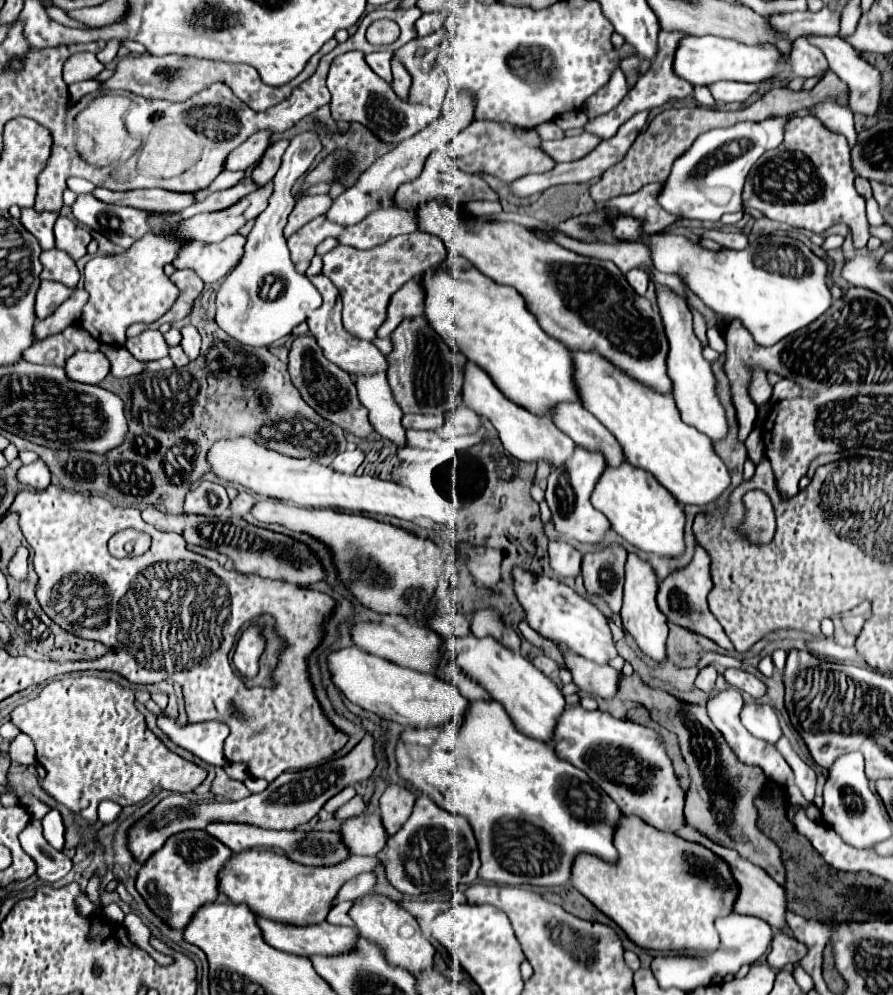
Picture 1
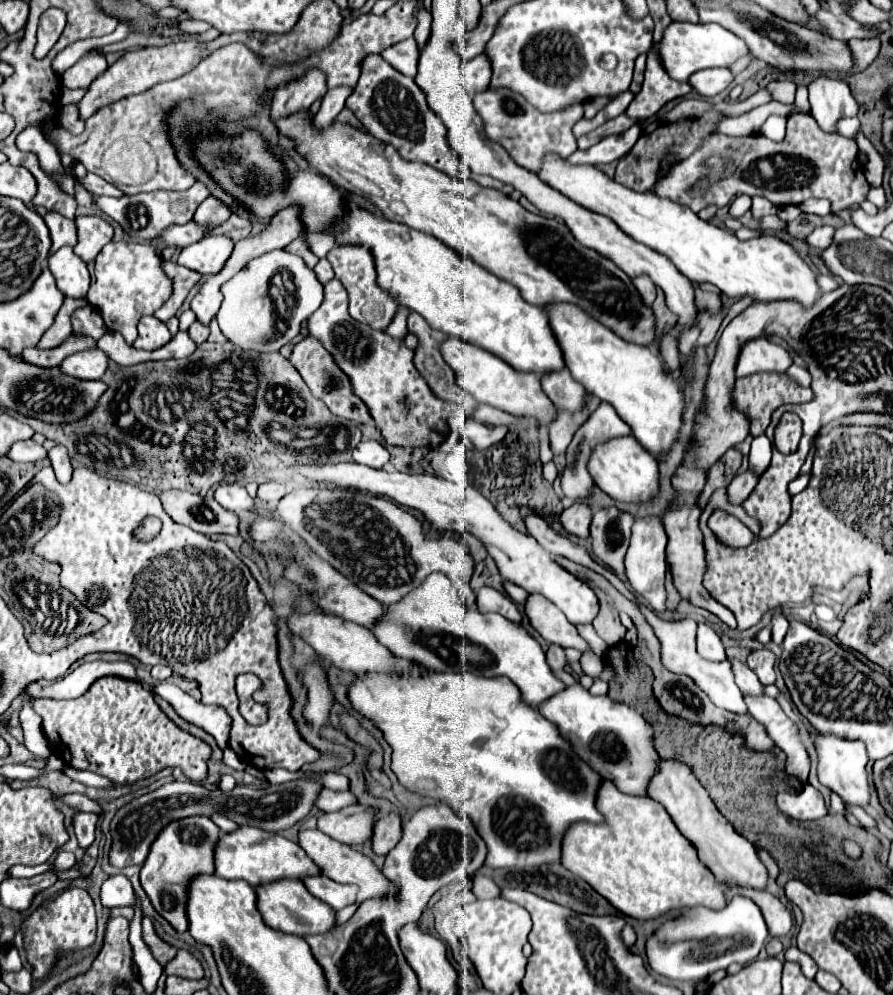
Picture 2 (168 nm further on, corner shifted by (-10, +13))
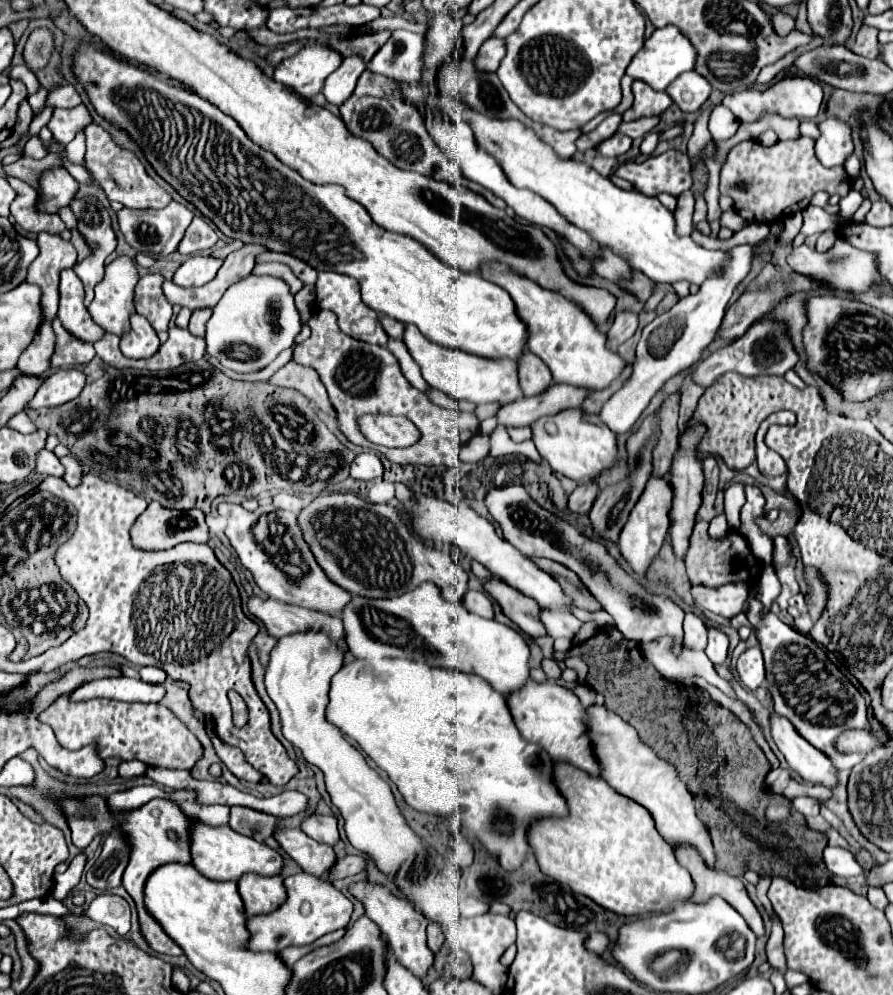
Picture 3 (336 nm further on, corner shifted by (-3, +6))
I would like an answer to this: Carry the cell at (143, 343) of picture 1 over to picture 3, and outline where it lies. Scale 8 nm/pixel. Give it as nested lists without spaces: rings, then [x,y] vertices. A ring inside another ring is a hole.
[[[140,314],[130,316],[130,330],[122,334],[120,350],[128,358],[150,358],[158,352],[160,340],[148,320]]]

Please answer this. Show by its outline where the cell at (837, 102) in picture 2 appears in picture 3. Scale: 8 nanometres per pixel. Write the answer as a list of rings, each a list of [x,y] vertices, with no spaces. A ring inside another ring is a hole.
[[[828,118],[818,124],[820,128],[820,138],[816,140],[816,156],[818,160],[826,166],[844,166],[848,156],[852,154],[852,138],[850,138],[850,126],[836,120]]]

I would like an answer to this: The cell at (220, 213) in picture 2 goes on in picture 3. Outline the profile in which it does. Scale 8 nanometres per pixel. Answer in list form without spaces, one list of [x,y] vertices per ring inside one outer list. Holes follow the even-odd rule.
[[[196,216],[186,230],[186,236],[178,246],[178,252],[184,256],[200,254],[204,250],[210,250],[216,242],[218,242],[218,236],[216,236],[214,228],[210,228],[200,216]]]

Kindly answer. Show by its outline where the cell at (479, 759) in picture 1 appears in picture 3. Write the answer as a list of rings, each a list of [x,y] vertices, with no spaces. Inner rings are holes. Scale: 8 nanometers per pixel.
[[[382,658],[382,660],[354,660],[352,664],[344,664],[332,678],[330,692],[328,692],[328,706],[326,706],[326,720],[334,724],[342,734],[350,736],[352,740],[358,742],[358,746],[384,770],[388,772],[390,780],[398,786],[400,794],[404,796],[406,804],[412,806],[414,810],[428,812],[428,814],[438,814],[438,816],[452,816],[458,820],[464,830],[472,836],[476,836],[488,852],[496,852],[500,864],[508,870],[520,868],[524,862],[524,856],[530,852],[528,840],[526,840],[526,830],[532,820],[542,818],[542,816],[566,816],[568,808],[564,798],[560,796],[558,788],[552,782],[552,758],[536,744],[530,744],[522,738],[518,732],[516,724],[512,722],[512,714],[506,706],[506,698],[496,692],[490,684],[484,684],[480,676],[448,670],[448,668],[434,668],[424,662],[414,662],[414,660],[404,660],[404,658]]]

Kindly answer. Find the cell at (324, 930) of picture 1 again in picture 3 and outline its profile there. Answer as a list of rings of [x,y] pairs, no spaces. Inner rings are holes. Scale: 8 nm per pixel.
[[[246,874],[238,880],[238,892],[244,900],[246,916],[264,914],[270,910],[276,910],[284,900],[284,884],[280,876],[260,876],[260,874]]]

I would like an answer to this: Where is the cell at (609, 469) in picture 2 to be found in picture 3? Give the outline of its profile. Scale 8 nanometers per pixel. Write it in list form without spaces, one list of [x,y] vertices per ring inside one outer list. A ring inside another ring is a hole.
[[[568,408],[556,416],[544,416],[536,420],[536,424],[530,428],[532,442],[536,444],[540,456],[552,466],[554,472],[560,472],[572,480],[586,482],[590,478],[598,478],[606,468],[614,464],[616,434],[612,434],[596,414],[588,414],[582,408]]]

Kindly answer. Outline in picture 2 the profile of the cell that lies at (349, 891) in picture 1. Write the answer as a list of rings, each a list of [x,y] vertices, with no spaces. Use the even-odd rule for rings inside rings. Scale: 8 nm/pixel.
[[[317,875],[317,877],[303,877],[305,887],[317,895],[317,899],[329,903],[335,911],[355,903],[355,895],[357,895],[357,887],[355,885],[347,885],[347,883],[337,883],[329,877]]]

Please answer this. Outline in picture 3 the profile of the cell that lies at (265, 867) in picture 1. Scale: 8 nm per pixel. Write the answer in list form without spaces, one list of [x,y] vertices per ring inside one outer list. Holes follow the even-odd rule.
[[[202,820],[190,822],[190,856],[192,866],[210,880],[238,880],[246,872],[276,876],[282,868],[282,856],[262,842],[240,836],[230,826],[208,826]]]

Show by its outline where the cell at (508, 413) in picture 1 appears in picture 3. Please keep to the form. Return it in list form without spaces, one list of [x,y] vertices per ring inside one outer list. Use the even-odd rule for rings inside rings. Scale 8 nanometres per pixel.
[[[412,324],[404,326],[402,342],[406,344],[410,356],[418,362],[424,380],[432,388],[448,394],[454,400],[468,400],[474,404],[488,404],[488,402],[508,404],[522,396],[516,374],[516,362],[510,358],[484,358],[484,356],[468,354],[464,350],[434,344],[426,340],[422,332],[418,332]]]

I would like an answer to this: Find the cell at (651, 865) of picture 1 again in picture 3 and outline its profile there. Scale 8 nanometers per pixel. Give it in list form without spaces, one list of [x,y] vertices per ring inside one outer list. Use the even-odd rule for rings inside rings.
[[[554,762],[554,784],[568,802],[568,816],[534,820],[528,828],[528,844],[532,846],[536,862],[546,876],[568,884],[574,892],[592,898],[602,908],[624,916],[664,912],[674,902],[690,898],[694,890],[692,878],[678,864],[672,846],[656,832],[654,820],[646,808],[618,794],[604,778],[592,776],[568,762]]]

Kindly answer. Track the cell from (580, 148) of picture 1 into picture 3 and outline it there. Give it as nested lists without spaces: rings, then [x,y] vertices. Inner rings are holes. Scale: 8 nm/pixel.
[[[650,116],[650,118],[632,120],[632,122],[622,122],[620,124],[620,132],[628,134],[630,138],[644,138],[648,132],[652,132],[656,128],[658,122],[660,122],[660,116]]]

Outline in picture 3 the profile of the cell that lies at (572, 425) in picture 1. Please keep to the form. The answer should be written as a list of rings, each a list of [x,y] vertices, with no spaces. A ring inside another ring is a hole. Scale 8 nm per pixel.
[[[528,350],[518,356],[518,380],[524,396],[542,394],[552,384],[548,366]]]

